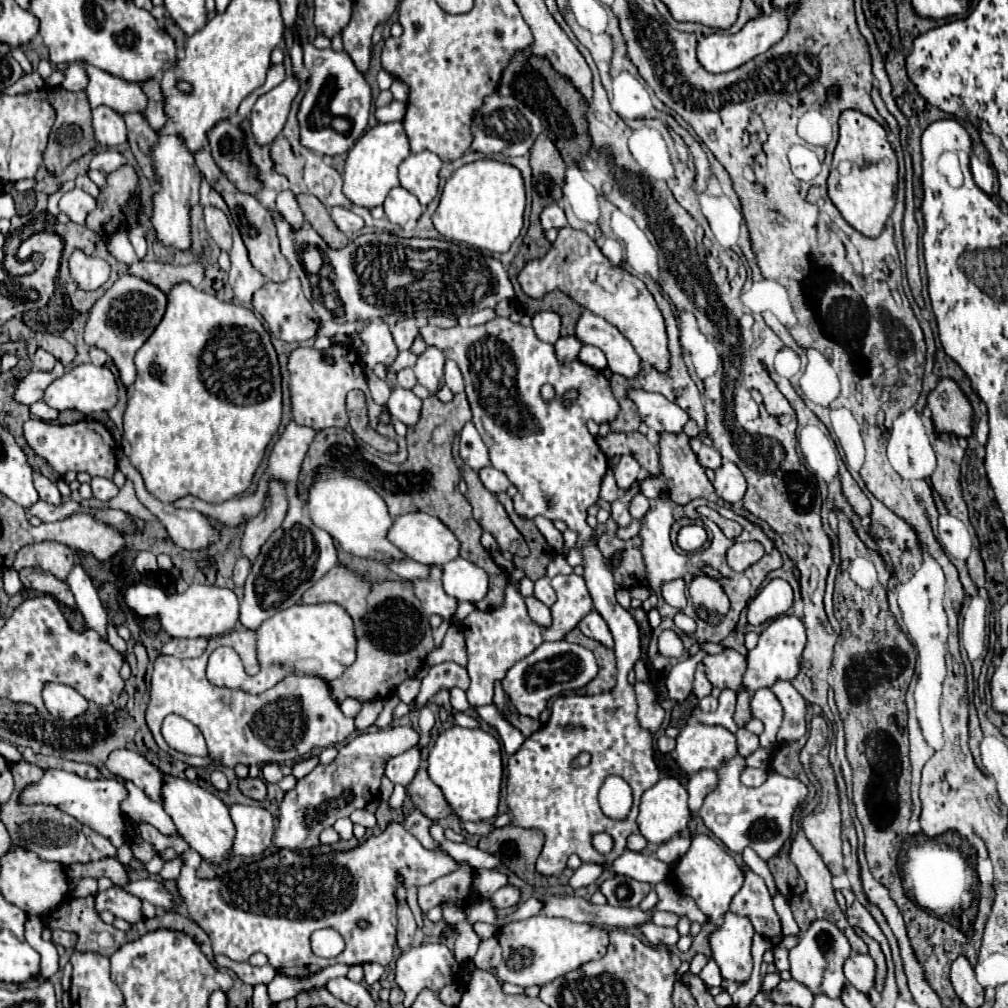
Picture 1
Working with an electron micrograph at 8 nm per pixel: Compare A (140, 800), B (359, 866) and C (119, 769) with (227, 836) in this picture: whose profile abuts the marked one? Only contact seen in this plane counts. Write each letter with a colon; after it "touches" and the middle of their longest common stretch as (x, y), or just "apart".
A: touches (170, 817)
B: touches (195, 850)
C: touches (161, 786)

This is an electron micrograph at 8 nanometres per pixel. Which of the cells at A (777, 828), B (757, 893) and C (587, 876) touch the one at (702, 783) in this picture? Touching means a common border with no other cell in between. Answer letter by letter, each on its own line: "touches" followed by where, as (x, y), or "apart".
A: touches (707, 793)
B: apart
C: apart

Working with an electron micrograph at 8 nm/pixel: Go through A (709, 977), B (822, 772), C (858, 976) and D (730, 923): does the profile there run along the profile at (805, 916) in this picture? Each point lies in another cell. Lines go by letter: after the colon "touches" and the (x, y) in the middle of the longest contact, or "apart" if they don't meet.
A: apart
B: touches (822, 859)
C: touches (860, 952)
D: apart

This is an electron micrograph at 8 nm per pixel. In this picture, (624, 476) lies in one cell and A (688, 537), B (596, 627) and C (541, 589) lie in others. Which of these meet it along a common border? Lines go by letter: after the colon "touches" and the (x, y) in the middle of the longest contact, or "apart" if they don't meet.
A: apart
B: apart
C: apart

